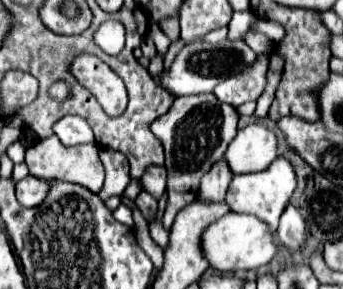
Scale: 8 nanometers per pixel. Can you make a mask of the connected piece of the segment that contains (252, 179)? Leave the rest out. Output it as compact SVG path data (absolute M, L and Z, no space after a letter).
M277 158L263 172L233 176L231 186L227 190L227 196L225 196L225 202L227 202L227 206L231 206L231 212L253 214L261 222L267 222L267 226L271 226L271 232L275 232L277 224L279 224L279 216L283 214L293 190L295 190L295 172L285 158Z

